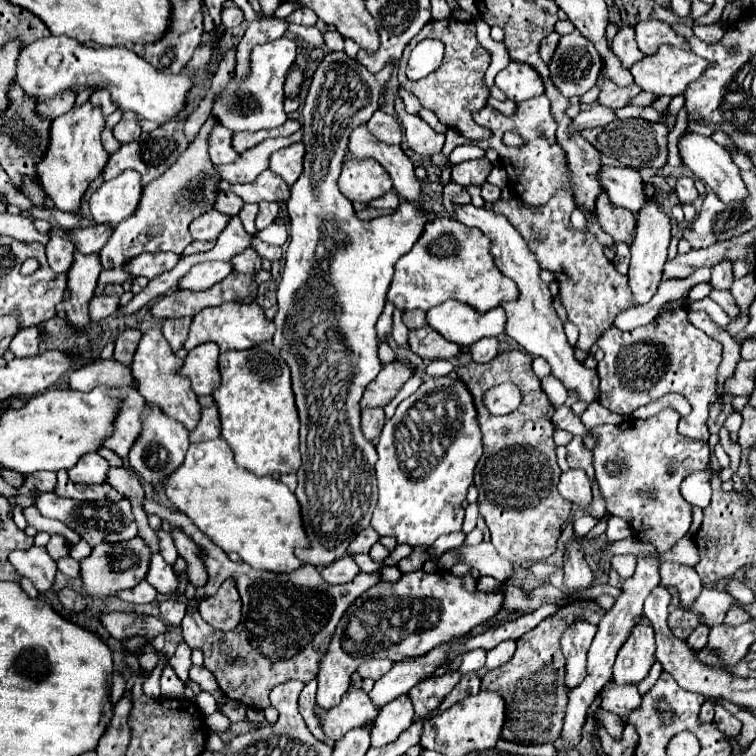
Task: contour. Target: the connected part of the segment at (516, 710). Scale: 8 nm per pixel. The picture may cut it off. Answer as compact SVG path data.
M573 602L573 604L563 606L559 612L541 620L537 628L533 628L531 632L521 636L517 640L517 650L515 650L513 658L509 662L505 662L503 666L489 670L487 676L481 680L481 690L495 690L505 700L505 724L503 724L501 738L505 738L509 742L517 742L517 744L545 744L545 742L553 744L559 738L563 714L565 714L565 702L567 702L567 692L565 692L565 684L563 684L563 678L565 678L565 662L563 660L565 658L561 656L559 636L575 620L575 616L583 616L591 624L599 624L601 616L605 616L605 610L597 602Z

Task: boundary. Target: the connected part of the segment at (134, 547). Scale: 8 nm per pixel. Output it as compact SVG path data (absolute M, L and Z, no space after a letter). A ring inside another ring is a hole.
M139 536L121 544L97 544L91 556L81 562L81 580L89 594L101 596L101 598L113 596L115 592L133 588L141 580L145 580L149 564L151 564L151 550Z

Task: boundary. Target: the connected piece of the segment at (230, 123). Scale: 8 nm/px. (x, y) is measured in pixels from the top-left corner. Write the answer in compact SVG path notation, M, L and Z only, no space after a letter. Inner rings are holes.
M277 38L265 44L259 44L251 50L249 54L249 72L243 80L237 80L235 76L229 80L229 84L221 90L219 96L213 100L211 116L225 128L233 132L257 132L265 128L277 128L287 120L287 114L283 110L283 84L285 84L285 74L289 66L295 60L295 42L289 38Z

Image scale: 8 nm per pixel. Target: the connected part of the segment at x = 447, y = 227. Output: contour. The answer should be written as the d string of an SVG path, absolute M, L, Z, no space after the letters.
M449 216L429 220L417 244L397 260L387 294L387 302L401 312L415 308L427 310L445 300L461 300L463 304L477 308L477 312L487 312L489 308L497 308L501 302L515 298L517 288L513 280L501 276L489 256L489 240L477 232L477 228L467 228Z

